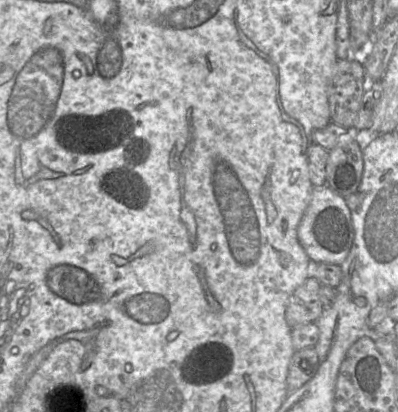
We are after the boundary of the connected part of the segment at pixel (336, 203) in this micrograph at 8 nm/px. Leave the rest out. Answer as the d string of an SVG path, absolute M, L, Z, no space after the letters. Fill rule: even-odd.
M327 184L315 186L310 202L298 224L297 236L313 263L324 262L340 266L347 258L354 239L351 213L345 199Z

